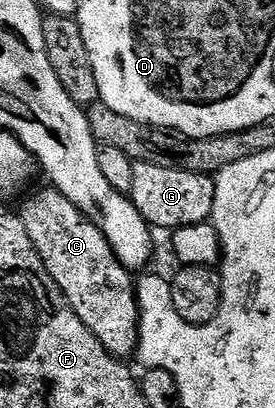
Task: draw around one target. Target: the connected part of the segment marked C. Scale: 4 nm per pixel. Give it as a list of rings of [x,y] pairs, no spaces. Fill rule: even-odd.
[[[46,187],[35,193],[23,209],[18,210],[19,218],[25,223],[25,231],[29,231],[29,239],[33,239],[33,247],[37,247],[37,255],[41,255],[41,263],[45,263],[45,271],[53,275],[53,283],[61,287],[65,299],[77,311],[77,319],[101,339],[101,347],[120,359],[134,358],[139,347],[139,298],[135,295],[137,284],[132,270],[127,269],[113,255],[113,247],[109,247],[109,239],[101,235],[101,231],[87,218],[82,211],[65,195],[61,195],[54,187]]]

